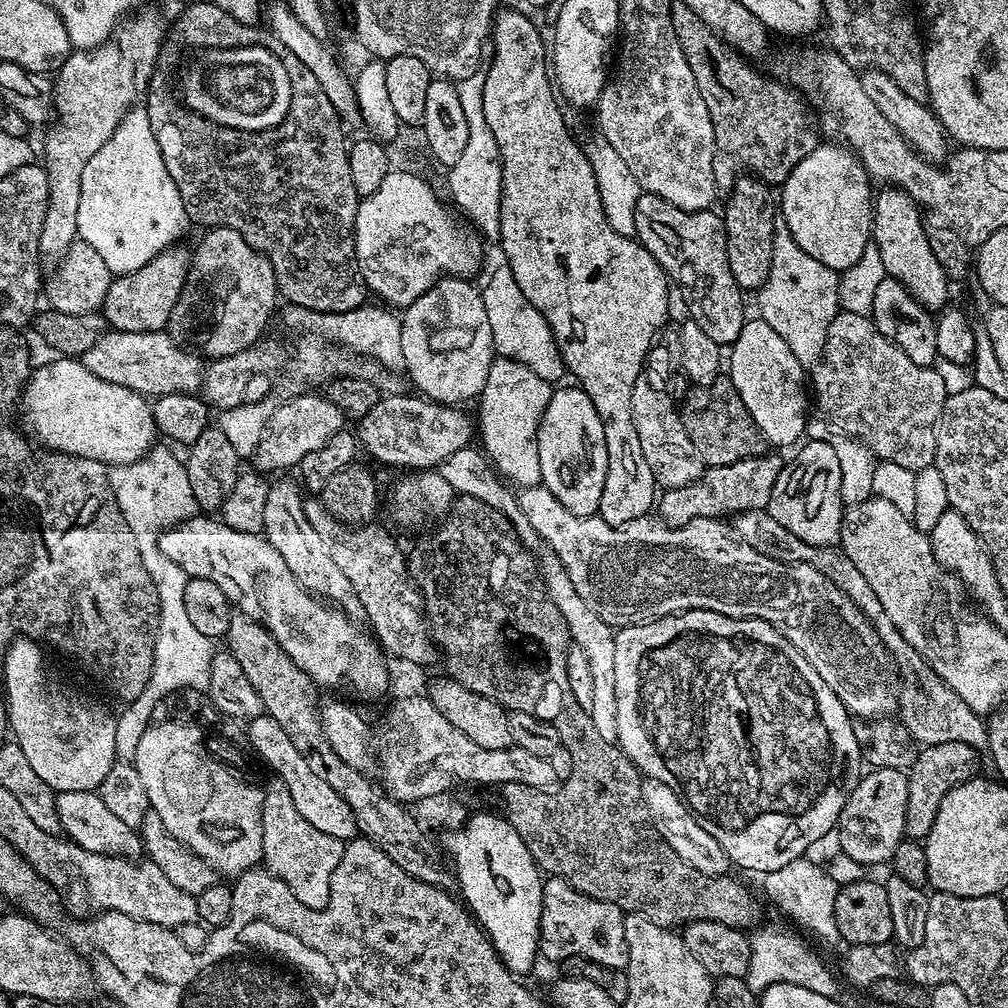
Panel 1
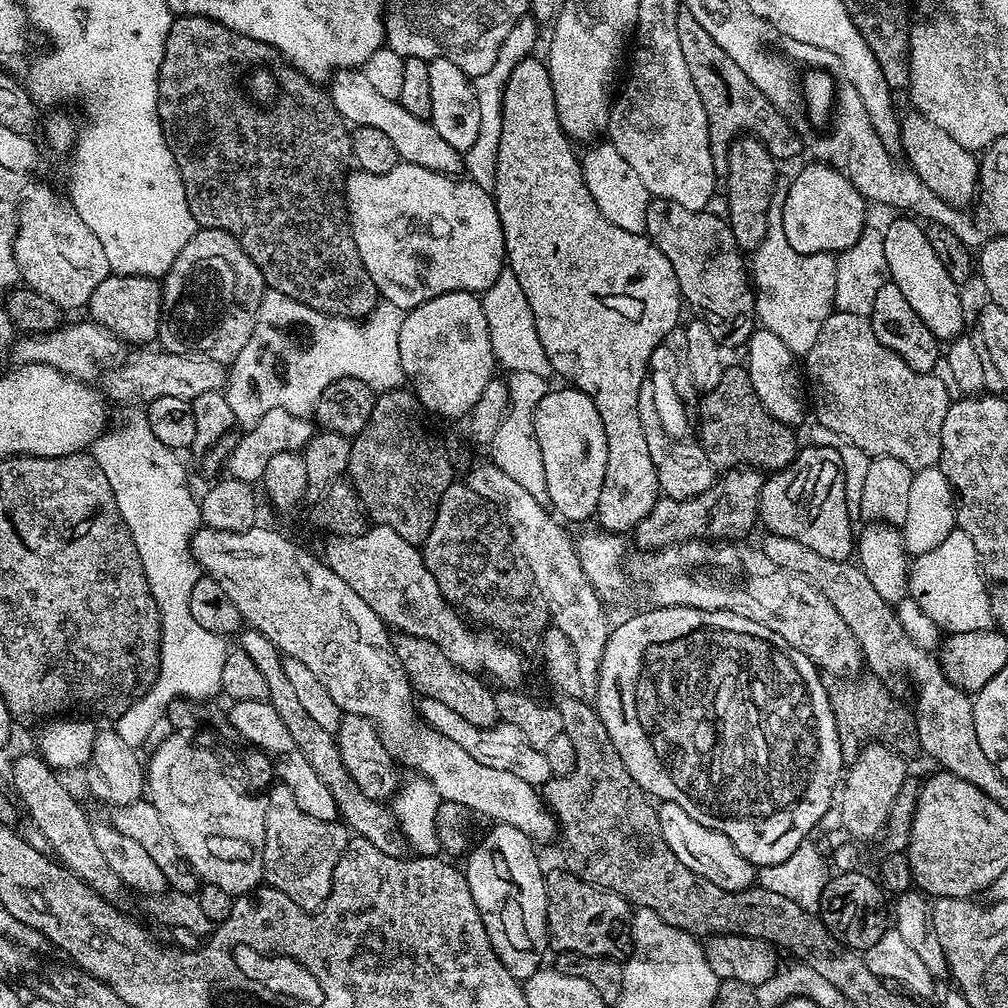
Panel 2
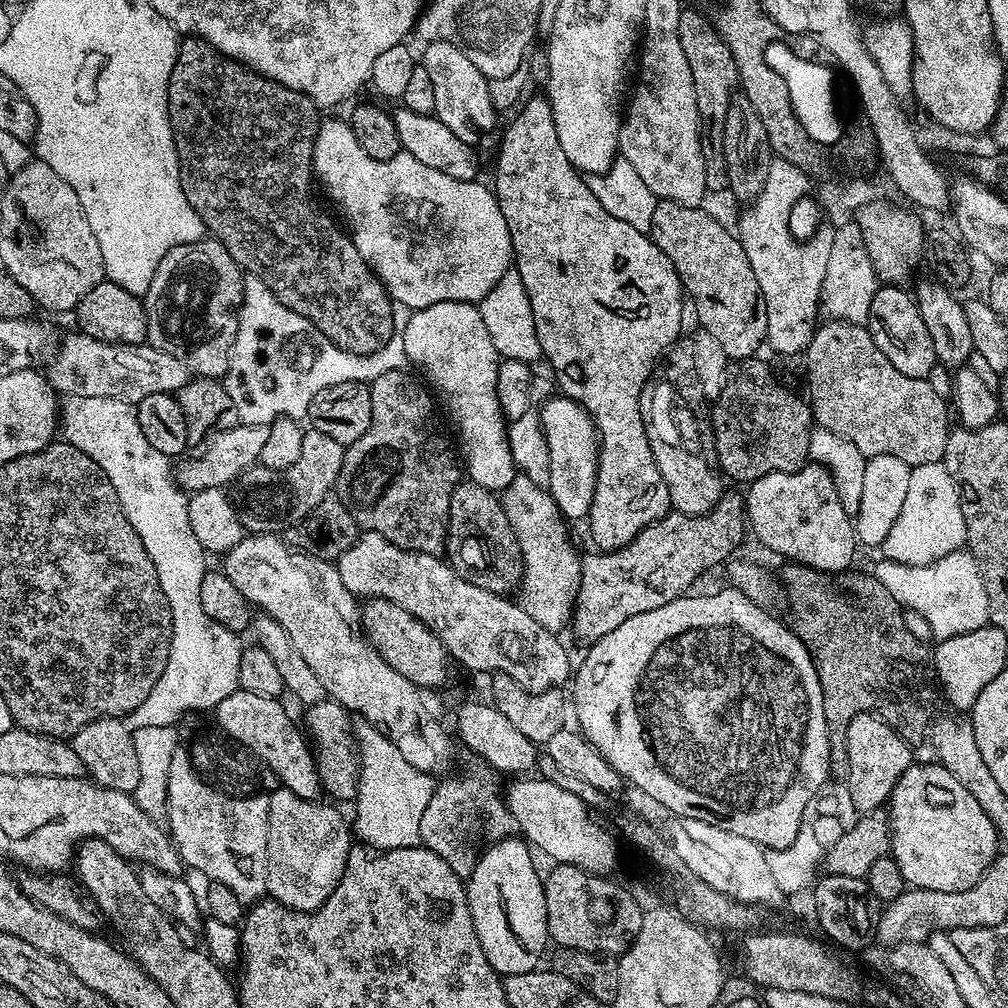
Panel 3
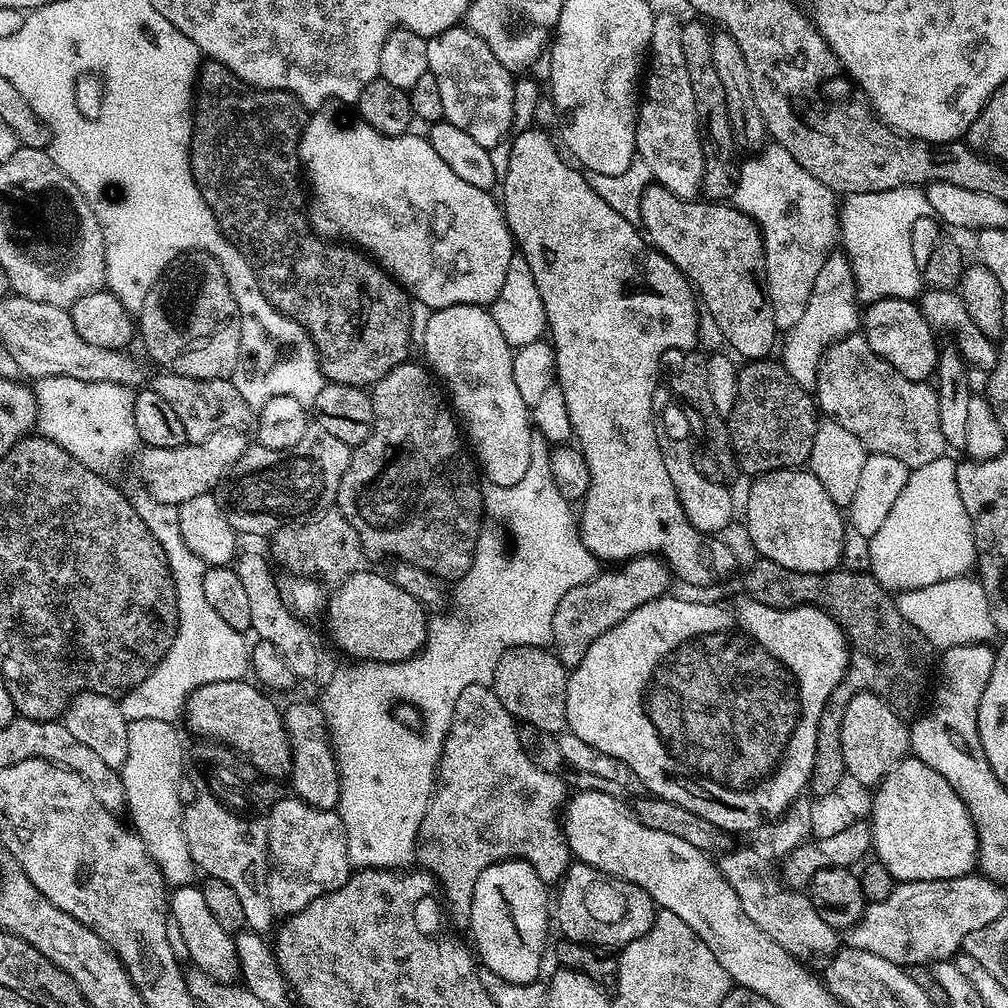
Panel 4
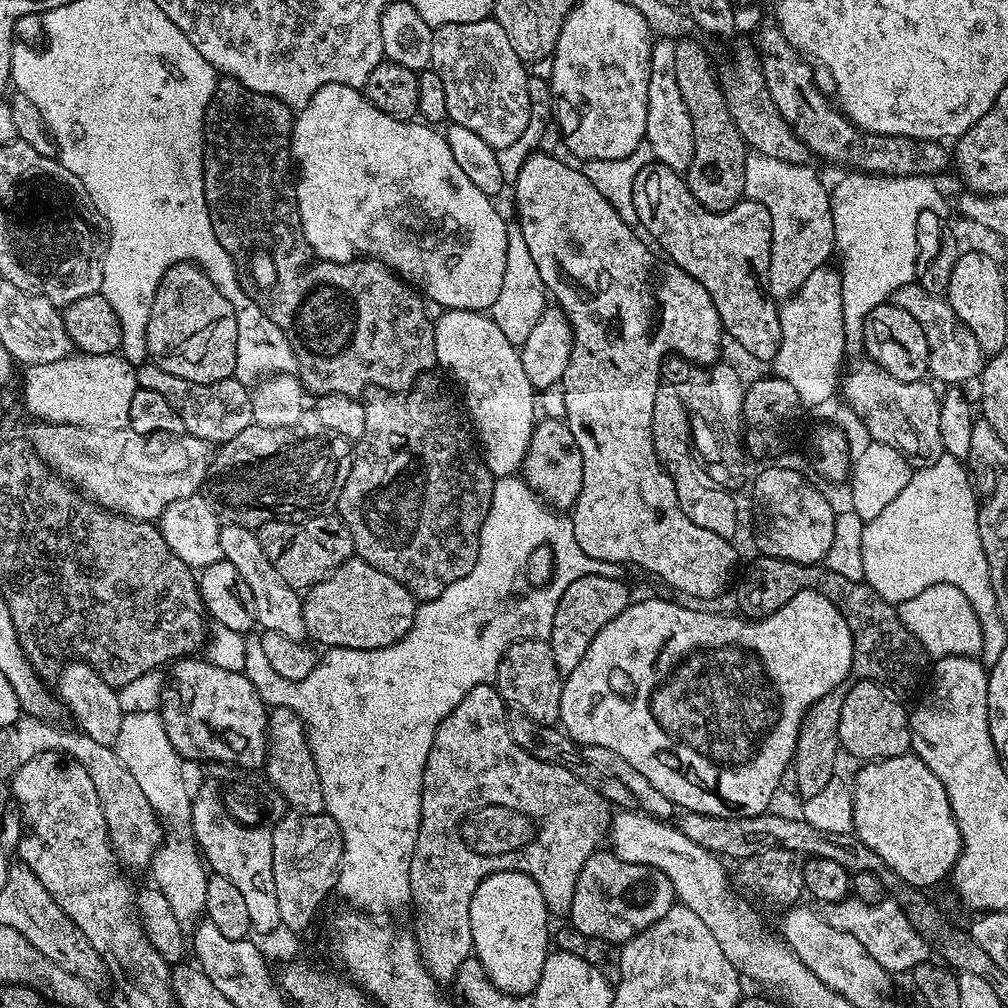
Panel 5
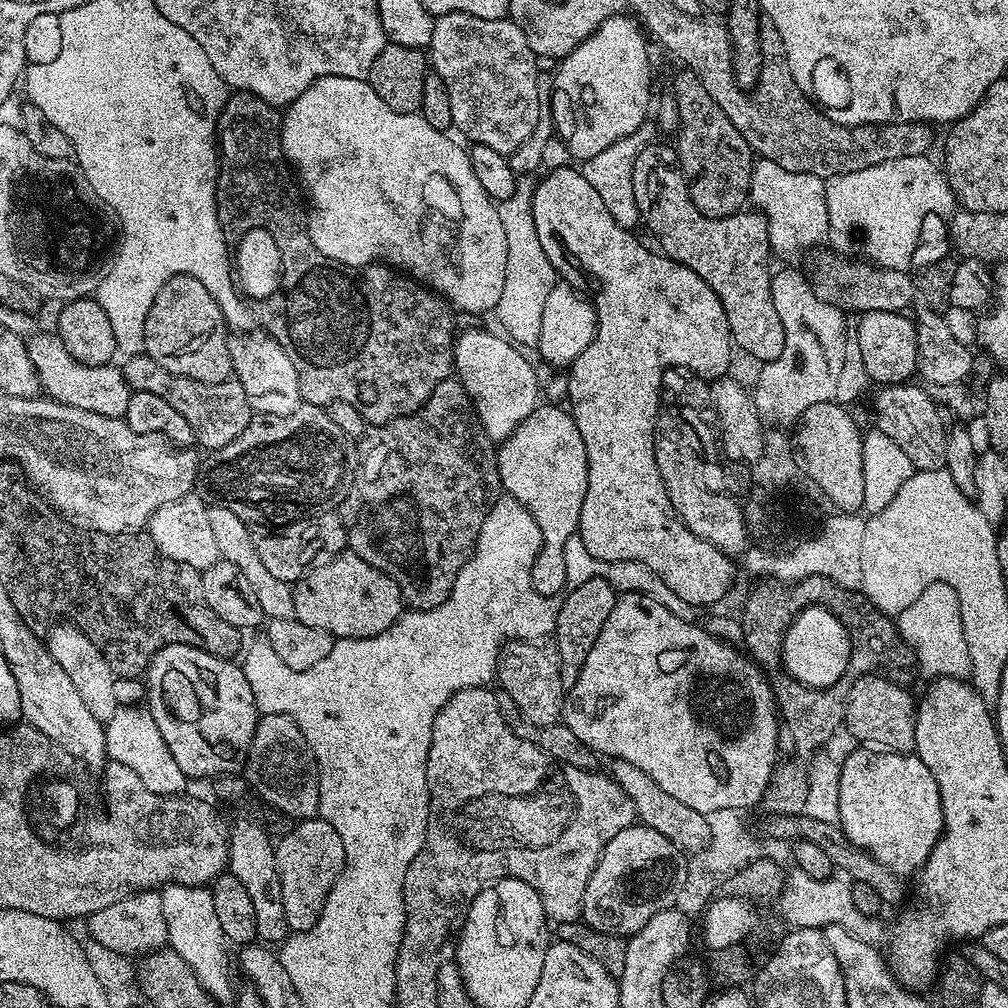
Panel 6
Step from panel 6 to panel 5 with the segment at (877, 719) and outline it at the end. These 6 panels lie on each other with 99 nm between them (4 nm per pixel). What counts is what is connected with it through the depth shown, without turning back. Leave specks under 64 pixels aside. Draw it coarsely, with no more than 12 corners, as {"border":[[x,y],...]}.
{"border":[[872,680],[844,692],[841,749],[909,755],[909,709]]}

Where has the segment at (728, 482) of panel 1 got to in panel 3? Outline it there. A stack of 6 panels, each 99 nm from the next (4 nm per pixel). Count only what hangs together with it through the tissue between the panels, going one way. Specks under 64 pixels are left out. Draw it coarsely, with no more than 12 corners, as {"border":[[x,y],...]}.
{"border":[[732,490],[580,561],[570,628],[598,643],[685,595],[746,536]]}

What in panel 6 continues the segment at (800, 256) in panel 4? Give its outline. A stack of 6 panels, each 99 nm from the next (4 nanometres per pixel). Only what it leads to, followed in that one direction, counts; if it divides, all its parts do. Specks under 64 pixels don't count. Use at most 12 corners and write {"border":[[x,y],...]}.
{"border":[[757,159],[750,200],[768,246],[796,256],[829,235],[826,181]]}

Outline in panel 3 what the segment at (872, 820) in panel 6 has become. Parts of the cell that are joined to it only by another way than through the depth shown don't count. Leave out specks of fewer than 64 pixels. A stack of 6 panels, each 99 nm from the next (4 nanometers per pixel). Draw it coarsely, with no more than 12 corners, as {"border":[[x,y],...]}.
{"border":[[914,762],[886,805],[908,886],[970,890],[994,823],[939,762]]}

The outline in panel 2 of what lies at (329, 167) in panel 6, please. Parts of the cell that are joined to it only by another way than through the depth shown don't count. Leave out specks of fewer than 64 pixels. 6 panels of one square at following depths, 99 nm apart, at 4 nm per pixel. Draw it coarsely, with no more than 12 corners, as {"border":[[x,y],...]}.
{"border":[[401,162],[343,181],[377,293],[411,310],[506,267],[496,201]]}

